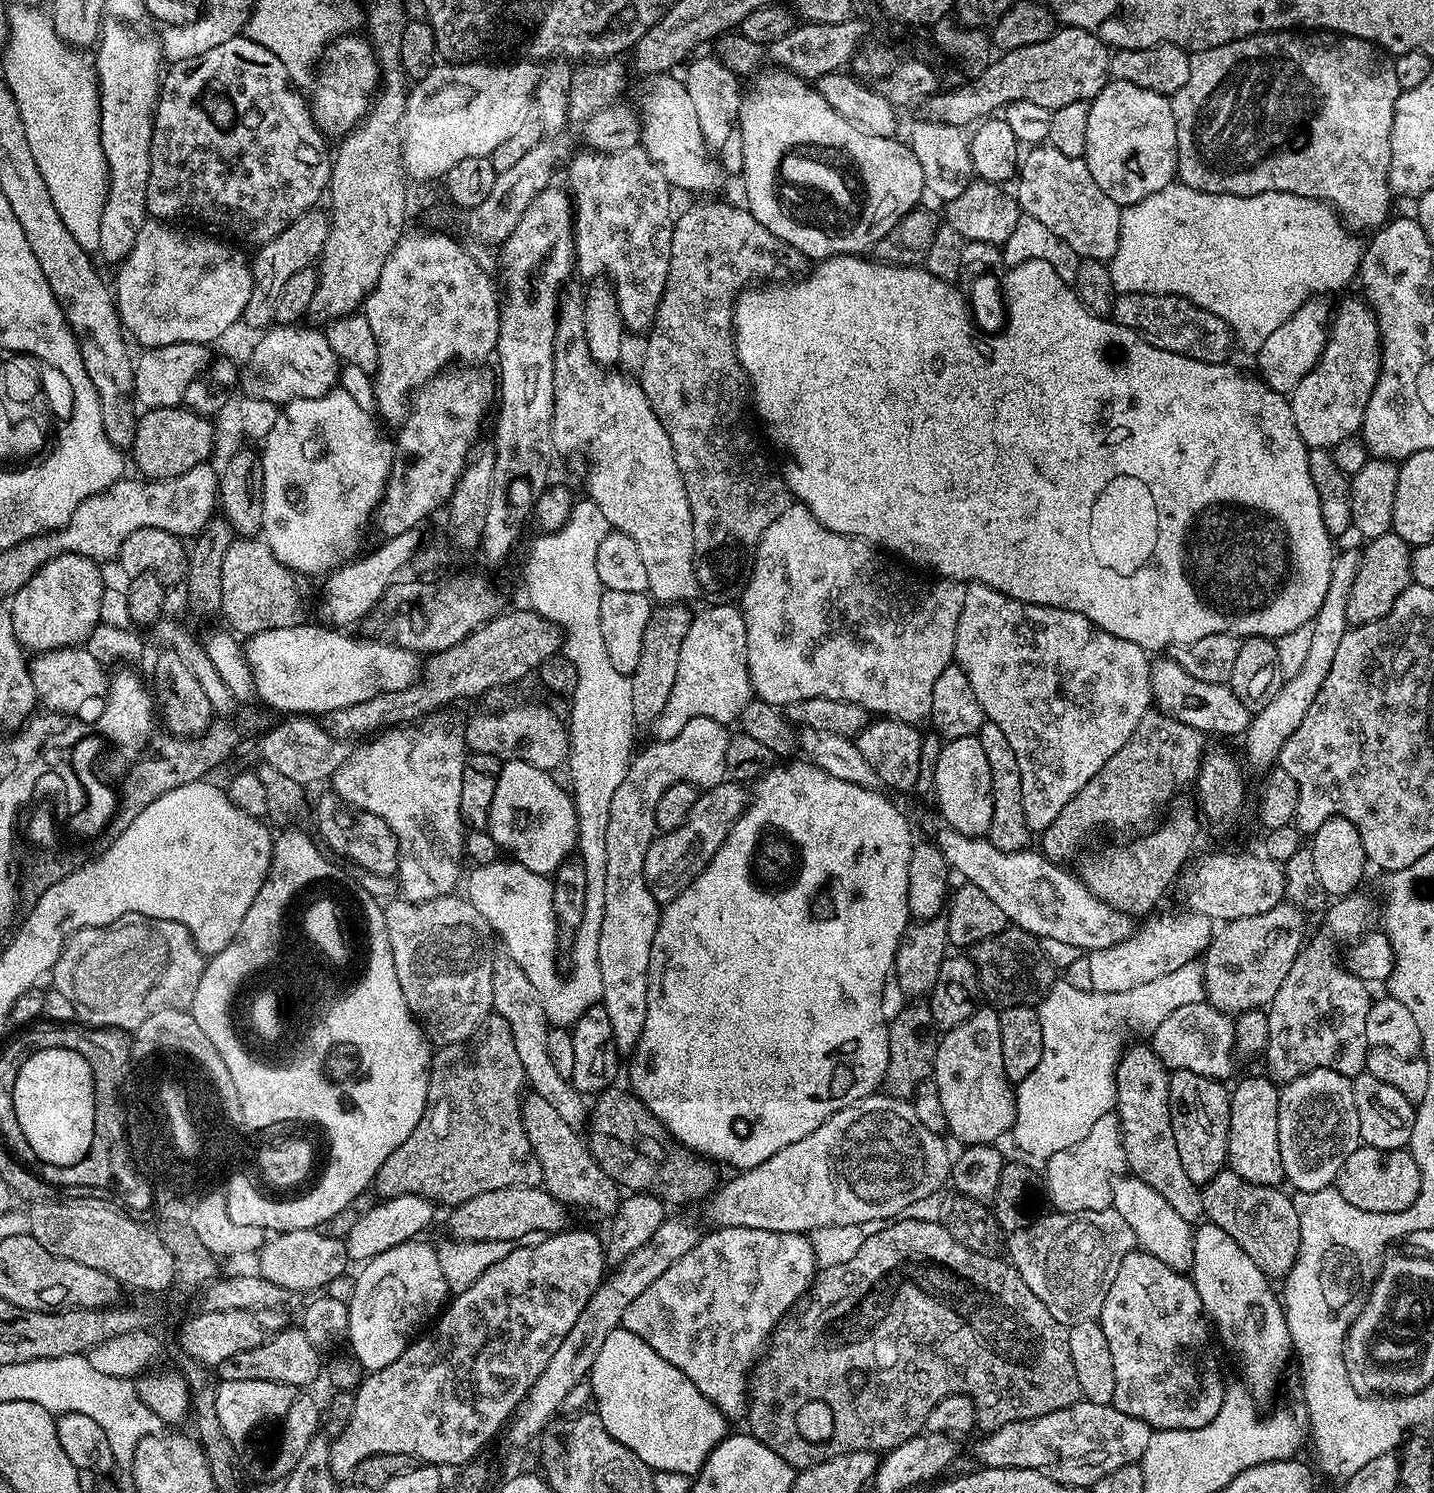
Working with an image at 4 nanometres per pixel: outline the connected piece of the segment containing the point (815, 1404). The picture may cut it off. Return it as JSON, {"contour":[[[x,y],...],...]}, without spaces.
{"contour":[[[896,1218],[876,1230],[876,1233],[873,1231],[868,1235],[866,1242],[862,1242],[862,1250],[858,1250],[850,1262],[829,1264],[817,1271],[802,1307],[791,1318],[777,1324],[770,1343],[753,1364],[748,1378],[746,1425],[747,1431],[758,1438],[758,1442],[770,1446],[778,1458],[786,1458],[792,1468],[799,1470],[818,1466],[842,1454],[883,1454],[890,1448],[896,1448],[927,1425],[930,1410],[934,1410],[934,1406],[938,1406],[938,1402],[947,1396],[971,1396],[976,1403],[979,1423],[985,1424],[988,1430],[1010,1422],[1038,1418],[1042,1414],[1062,1410],[1081,1399],[1078,1374],[1074,1374],[1074,1362],[1070,1358],[1069,1325],[1058,1322],[1054,1314],[1046,1310],[1046,1302],[1042,1302],[1042,1298],[1038,1298],[1038,1294],[1034,1294],[1034,1290],[1022,1282],[1022,1274],[1018,1274],[1011,1262],[999,1255],[987,1256],[966,1250],[966,1246],[962,1246],[962,1242],[958,1242],[958,1238],[954,1238],[954,1234],[950,1234],[950,1230],[946,1230],[939,1220],[922,1222]]]}

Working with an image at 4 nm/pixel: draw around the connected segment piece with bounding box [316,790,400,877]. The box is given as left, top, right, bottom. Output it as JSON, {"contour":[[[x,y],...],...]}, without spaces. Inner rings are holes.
{"contour":[[[331,790],[325,792],[325,796],[320,800],[321,812],[316,816],[317,822],[321,824],[319,839],[325,845],[328,843],[338,855],[345,856],[346,859],[353,860],[358,867],[364,868],[360,870],[365,873],[391,877],[396,872],[396,862],[400,859],[400,851],[390,826],[386,826],[386,822],[382,822],[382,818],[369,812],[353,815],[356,817],[353,818],[351,824],[347,816],[349,813],[342,807],[336,793]]]}

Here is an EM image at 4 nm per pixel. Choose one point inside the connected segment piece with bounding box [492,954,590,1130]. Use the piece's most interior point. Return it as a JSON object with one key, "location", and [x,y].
{"location":[515,999]}

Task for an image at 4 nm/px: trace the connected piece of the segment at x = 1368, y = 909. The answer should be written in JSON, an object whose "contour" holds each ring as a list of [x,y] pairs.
{"contour":[[[1357,890],[1348,896],[1333,899],[1327,912],[1328,921],[1321,926],[1320,933],[1313,940],[1311,937],[1301,948],[1298,958],[1294,958],[1294,966],[1290,966],[1290,974],[1286,974],[1286,982],[1282,982],[1278,994],[1274,994],[1271,1004],[1266,1008],[1270,1022],[1270,1038],[1266,1053],[1269,1068],[1267,1071],[1280,1082],[1293,1080],[1319,1068],[1334,1070],[1349,1078],[1359,1076],[1366,1069],[1366,1058],[1370,1051],[1368,1039],[1364,1037],[1366,1014],[1370,1014],[1373,997],[1368,996],[1369,985],[1353,976],[1347,967],[1342,966],[1340,944],[1347,945],[1359,940],[1373,927],[1372,919],[1375,916],[1377,919],[1378,904],[1375,904],[1364,890]]]}

